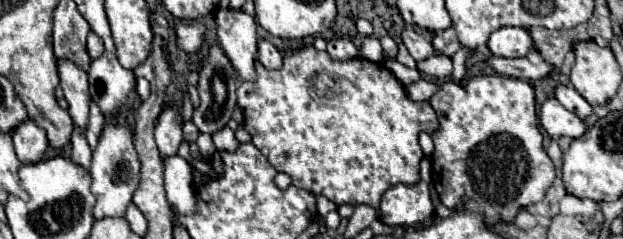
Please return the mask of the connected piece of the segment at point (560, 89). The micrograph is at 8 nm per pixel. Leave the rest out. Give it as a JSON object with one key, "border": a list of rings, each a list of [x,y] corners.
{"border":[[[557,86],[555,88],[555,98],[573,114],[579,118],[587,118],[593,114],[593,106],[571,86]]]}

